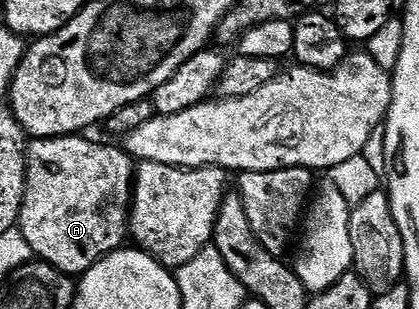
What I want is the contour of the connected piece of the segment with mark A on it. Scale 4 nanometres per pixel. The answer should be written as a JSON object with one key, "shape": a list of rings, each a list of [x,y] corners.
{"shape":[[[64,136],[62,138],[35,138],[27,148],[27,183],[23,189],[23,203],[19,209],[17,228],[25,236],[32,255],[36,259],[56,266],[62,274],[68,276],[82,276],[93,264],[97,264],[107,254],[113,253],[124,245],[129,238],[129,223],[131,221],[131,195],[135,185],[136,163],[126,149],[115,146],[102,146],[99,142],[90,142],[87,136]]]}

